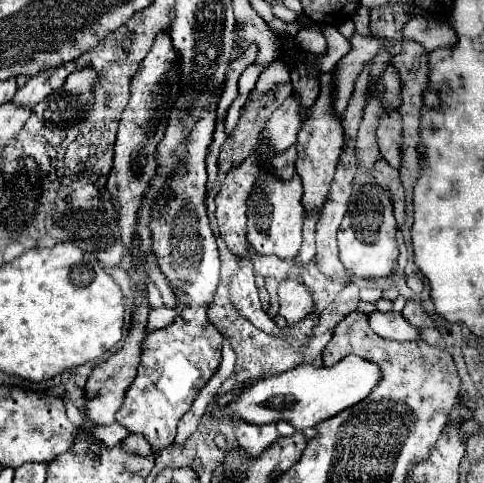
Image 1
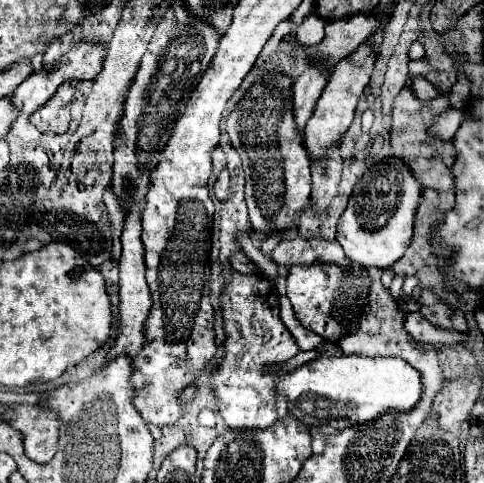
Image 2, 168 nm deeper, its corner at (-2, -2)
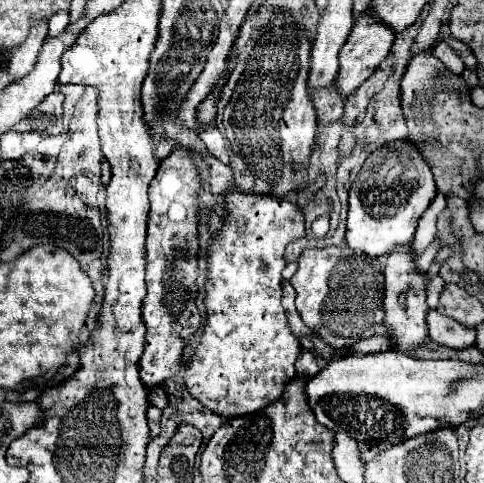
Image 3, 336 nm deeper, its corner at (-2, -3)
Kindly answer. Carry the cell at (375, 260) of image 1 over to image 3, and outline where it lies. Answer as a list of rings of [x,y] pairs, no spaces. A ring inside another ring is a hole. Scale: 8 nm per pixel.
[[[394,140],[374,150],[350,186],[348,246],[368,256],[382,256],[396,246],[412,242],[418,220],[434,200],[436,192],[434,174],[412,140]]]

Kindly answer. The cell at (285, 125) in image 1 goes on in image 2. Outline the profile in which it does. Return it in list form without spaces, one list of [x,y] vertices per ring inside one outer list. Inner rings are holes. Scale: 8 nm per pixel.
[[[308,65],[306,71],[294,81],[292,105],[294,105],[294,121],[298,131],[304,131],[306,121],[310,119],[326,81],[328,81],[328,75],[314,65]]]

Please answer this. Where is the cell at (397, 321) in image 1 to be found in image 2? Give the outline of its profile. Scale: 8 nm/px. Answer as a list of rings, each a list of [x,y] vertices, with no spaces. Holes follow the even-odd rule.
[[[418,311],[406,315],[404,329],[414,341],[418,341],[418,343],[432,343],[432,345],[454,345],[454,343],[464,341],[464,337],[466,337],[464,333],[444,331],[444,329],[432,327]]]

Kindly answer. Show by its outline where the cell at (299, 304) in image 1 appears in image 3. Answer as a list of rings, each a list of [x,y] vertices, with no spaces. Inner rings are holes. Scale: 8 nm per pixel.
[[[338,246],[304,250],[298,258],[298,272],[290,282],[298,292],[296,308],[304,324],[334,348],[352,346],[362,338],[384,332],[384,272],[378,258],[344,256]]]

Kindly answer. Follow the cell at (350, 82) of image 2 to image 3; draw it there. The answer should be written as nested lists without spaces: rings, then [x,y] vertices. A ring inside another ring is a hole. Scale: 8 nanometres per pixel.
[[[362,14],[356,18],[352,34],[348,36],[348,40],[340,52],[340,72],[336,78],[336,86],[344,98],[348,98],[380,66],[380,62],[388,56],[388,52],[392,48],[394,36],[396,36],[396,32],[388,24],[384,24],[380,18],[376,18],[374,14]]]

